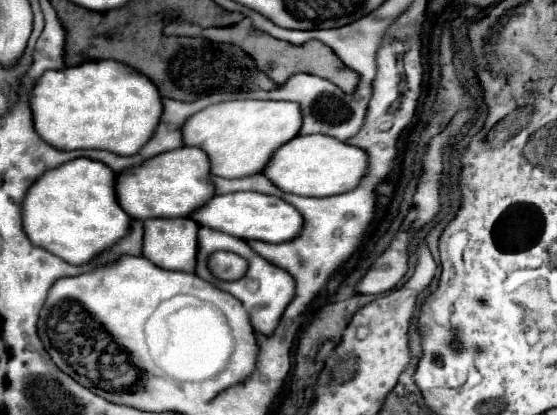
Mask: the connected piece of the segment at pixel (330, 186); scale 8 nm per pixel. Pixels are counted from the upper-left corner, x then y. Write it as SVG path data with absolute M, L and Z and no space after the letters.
M312 134L298 136L290 140L278 154L274 154L274 162L266 166L266 176L280 188L298 196L338 196L348 190L354 190L368 172L368 154L362 148L350 146L342 140Z

